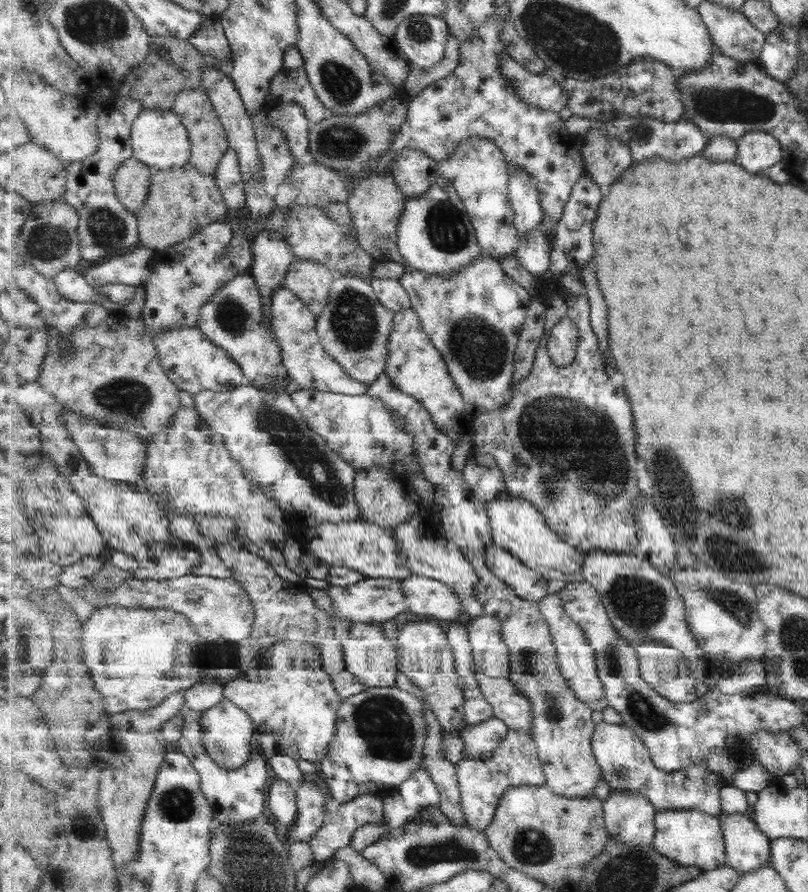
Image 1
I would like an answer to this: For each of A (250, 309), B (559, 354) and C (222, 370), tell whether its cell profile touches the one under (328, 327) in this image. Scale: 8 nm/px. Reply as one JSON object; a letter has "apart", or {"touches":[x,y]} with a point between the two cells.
{"A":"apart","B":"apart","C":"apart"}

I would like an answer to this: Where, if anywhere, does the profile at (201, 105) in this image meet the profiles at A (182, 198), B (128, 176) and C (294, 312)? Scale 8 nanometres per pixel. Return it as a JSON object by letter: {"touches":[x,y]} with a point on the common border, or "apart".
{"A":{"touches":[200,171]},"B":"apart","C":"apart"}

